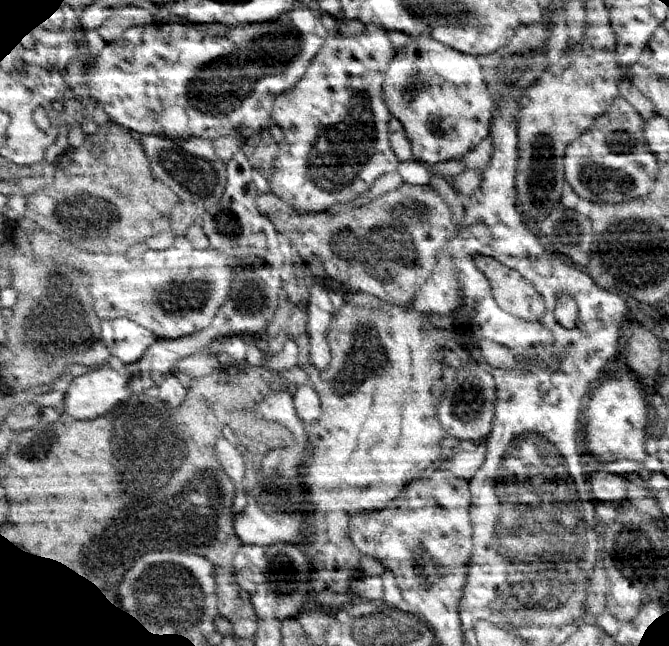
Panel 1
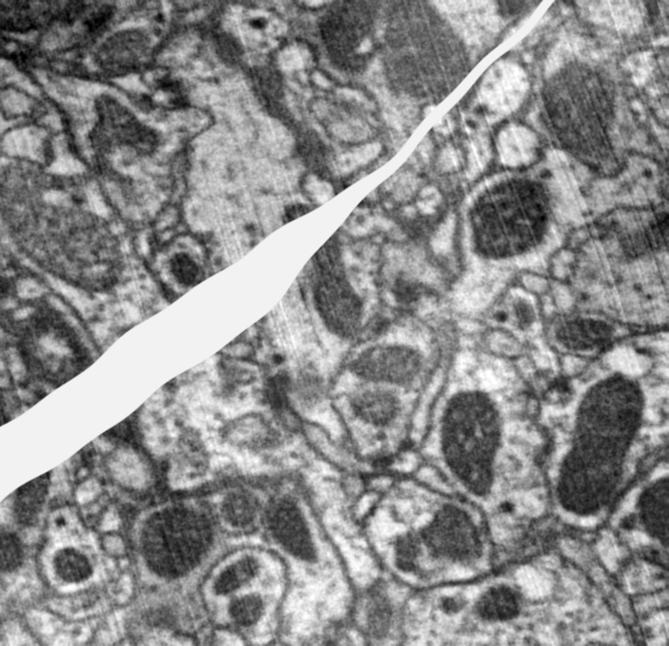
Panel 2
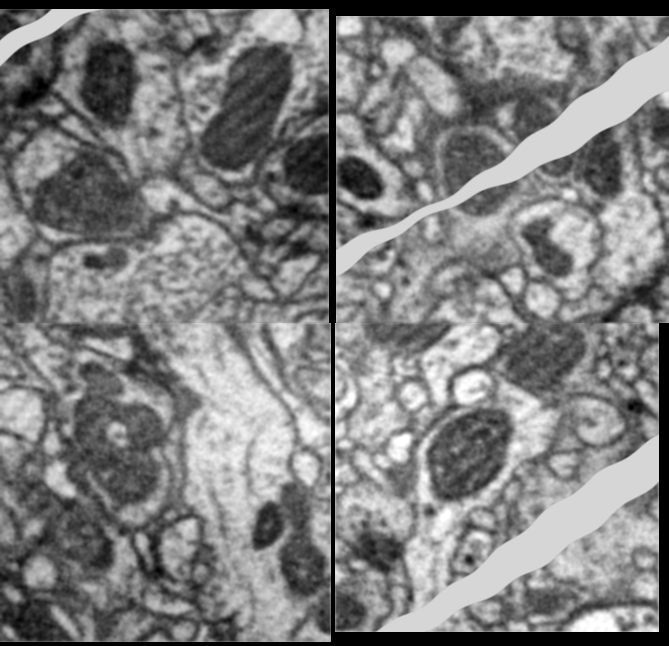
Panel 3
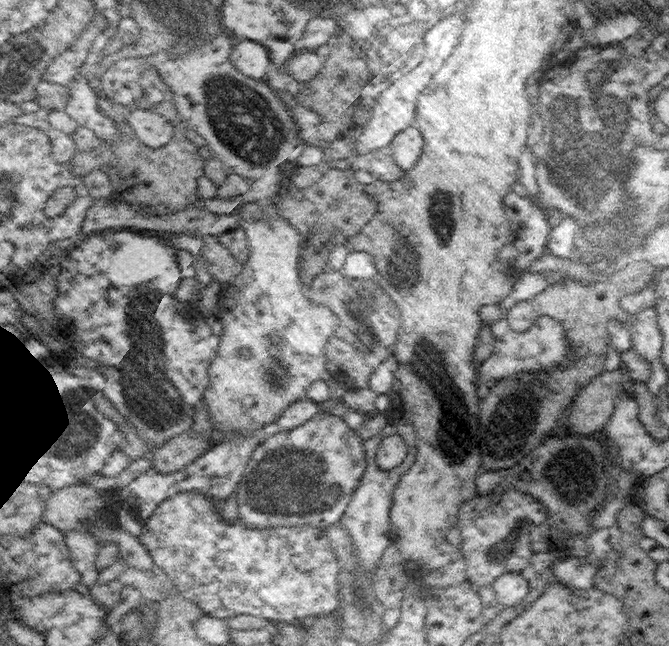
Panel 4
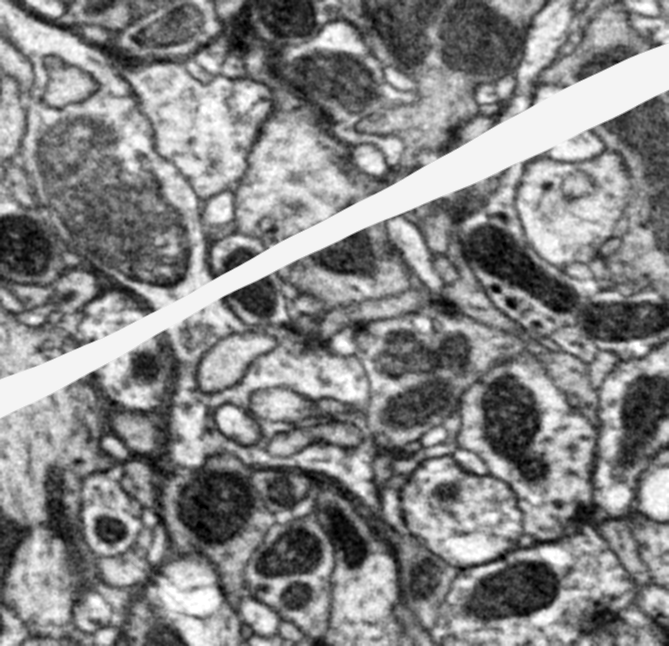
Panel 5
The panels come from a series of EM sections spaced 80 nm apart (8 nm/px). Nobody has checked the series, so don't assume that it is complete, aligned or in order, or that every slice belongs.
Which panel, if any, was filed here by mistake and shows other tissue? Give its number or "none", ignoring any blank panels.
none

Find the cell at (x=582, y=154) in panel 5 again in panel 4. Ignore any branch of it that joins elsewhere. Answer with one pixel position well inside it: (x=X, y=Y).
(x=252, y=61)

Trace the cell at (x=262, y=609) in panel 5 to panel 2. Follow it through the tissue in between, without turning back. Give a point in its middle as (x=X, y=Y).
(x=229, y=645)

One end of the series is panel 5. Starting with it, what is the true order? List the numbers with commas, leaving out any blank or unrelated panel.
5, 1, 2, 3, 4

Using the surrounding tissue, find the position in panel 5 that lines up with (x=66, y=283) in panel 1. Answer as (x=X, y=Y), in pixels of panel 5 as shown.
(x=652, y=151)

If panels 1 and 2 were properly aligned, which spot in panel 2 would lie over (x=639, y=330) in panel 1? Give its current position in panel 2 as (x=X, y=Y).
(x=132, y=483)

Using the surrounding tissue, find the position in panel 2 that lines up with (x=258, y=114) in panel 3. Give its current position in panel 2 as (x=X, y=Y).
(x=609, y=451)

